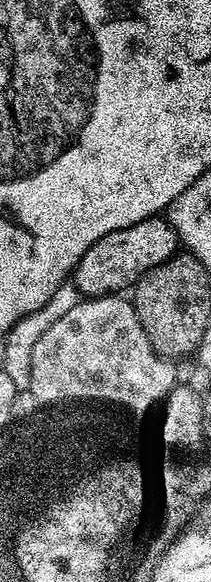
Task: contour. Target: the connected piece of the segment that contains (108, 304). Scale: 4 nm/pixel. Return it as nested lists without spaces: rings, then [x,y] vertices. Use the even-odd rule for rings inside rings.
[[[105,296],[82,300],[62,320],[54,320],[46,332],[34,344],[32,361],[28,365],[27,389],[40,404],[68,404],[81,395],[99,395],[100,398],[120,399],[129,406],[163,403],[171,390],[178,385],[176,370],[171,361],[156,353],[152,342],[143,330],[133,303],[124,296]],[[42,360],[48,366],[48,386],[44,386],[44,374],[38,368]]]

